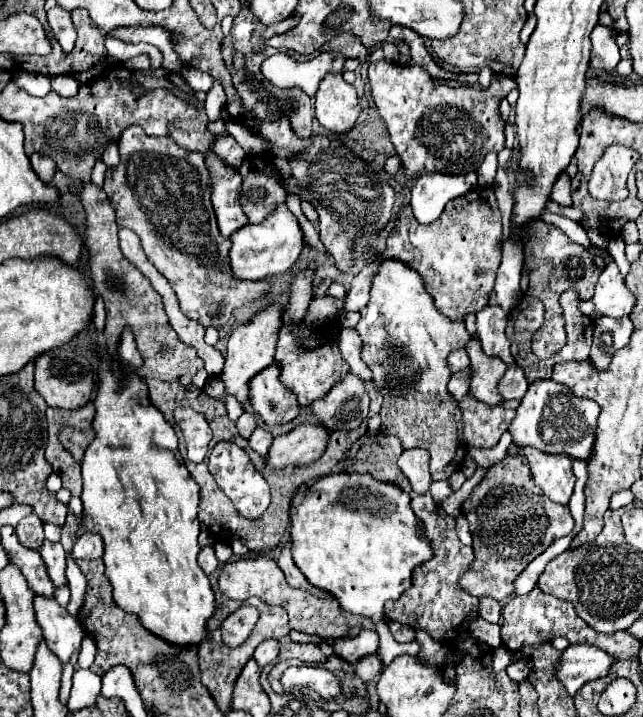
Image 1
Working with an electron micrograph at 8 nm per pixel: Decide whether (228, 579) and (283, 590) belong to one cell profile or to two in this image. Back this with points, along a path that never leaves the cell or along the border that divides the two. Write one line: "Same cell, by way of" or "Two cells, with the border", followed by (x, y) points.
Same cell, by way of (232, 578)

